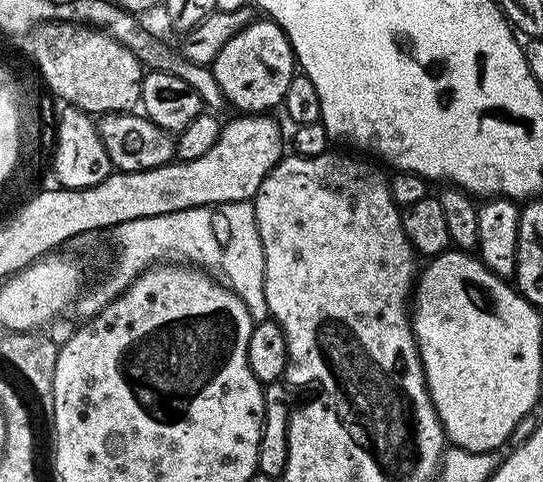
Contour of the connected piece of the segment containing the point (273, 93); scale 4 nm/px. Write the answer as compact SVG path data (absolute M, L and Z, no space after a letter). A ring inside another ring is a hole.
M257 18L221 46L221 54L217 54L213 71L217 86L228 105L239 108L235 110L243 114L267 114L275 110L271 108L278 109L282 105L285 90L289 90L289 82L293 82L297 75L297 61L289 38L281 30L281 26L270 18Z

